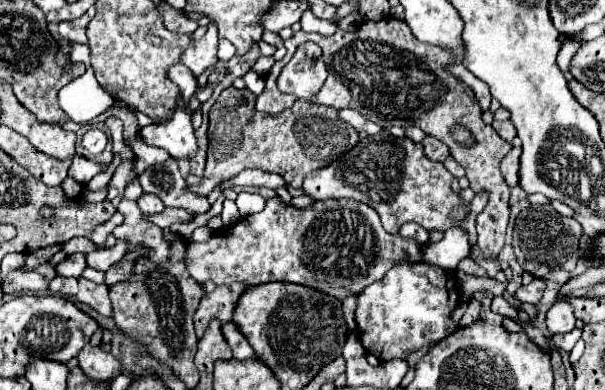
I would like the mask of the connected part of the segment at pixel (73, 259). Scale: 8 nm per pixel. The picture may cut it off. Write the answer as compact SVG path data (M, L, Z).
M76 252L56 266L56 273L62 277L80 278L84 268L86 268L86 254Z

